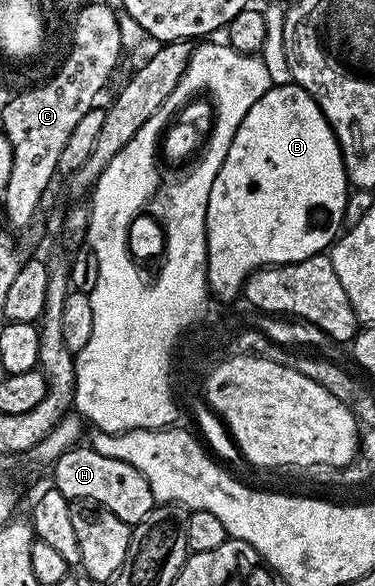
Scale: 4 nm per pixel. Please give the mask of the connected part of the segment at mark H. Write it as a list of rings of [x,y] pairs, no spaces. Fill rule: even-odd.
[[[73,447],[65,451],[50,465],[52,470],[51,484],[69,501],[90,499],[94,503],[102,503],[122,523],[129,527],[136,525],[153,509],[150,483],[146,483],[146,475],[142,471],[130,467],[130,463],[122,463],[122,459],[110,459],[107,455],[98,455],[91,447]]]

